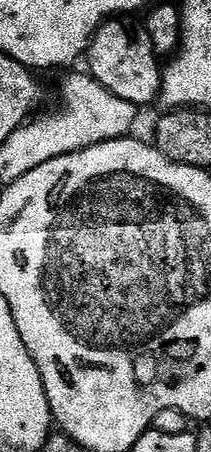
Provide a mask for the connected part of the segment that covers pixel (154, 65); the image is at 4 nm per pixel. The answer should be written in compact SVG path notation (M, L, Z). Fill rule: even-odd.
M109 19L92 36L86 54L87 72L110 95L126 99L126 103L143 107L155 102L160 95L162 65L150 43L150 35L143 23L136 19Z

